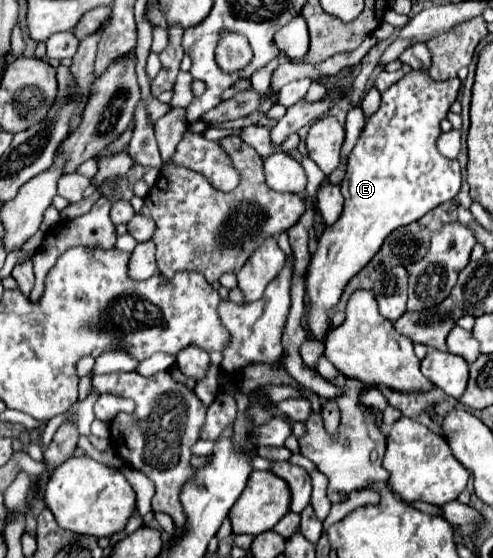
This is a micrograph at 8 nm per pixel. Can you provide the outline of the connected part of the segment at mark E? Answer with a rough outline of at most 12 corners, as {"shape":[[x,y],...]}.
{"shape":[[461,81],[381,93],[309,265],[309,337],[385,237],[453,199],[441,135]]}

